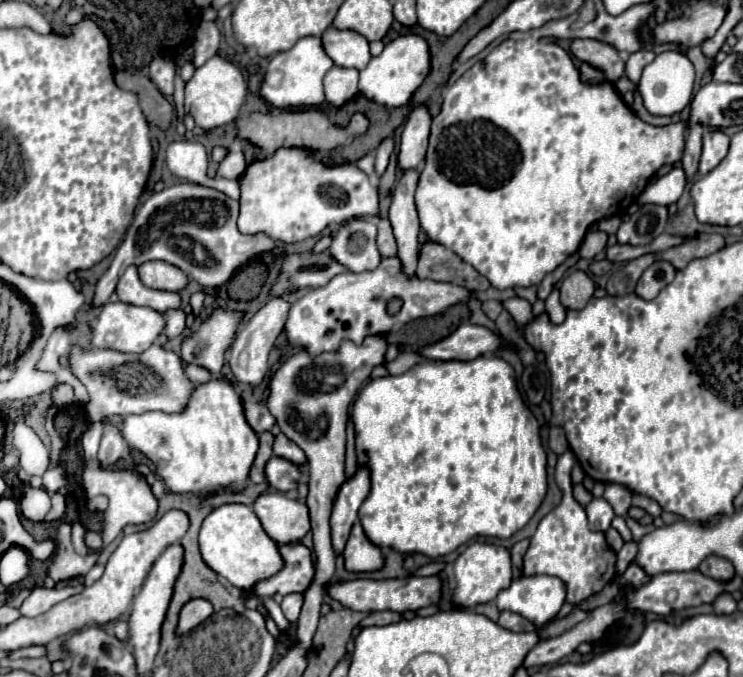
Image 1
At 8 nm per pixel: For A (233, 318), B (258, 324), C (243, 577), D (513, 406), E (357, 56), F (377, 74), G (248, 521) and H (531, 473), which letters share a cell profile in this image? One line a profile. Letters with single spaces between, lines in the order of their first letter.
A
B
C G
D H
E
F

